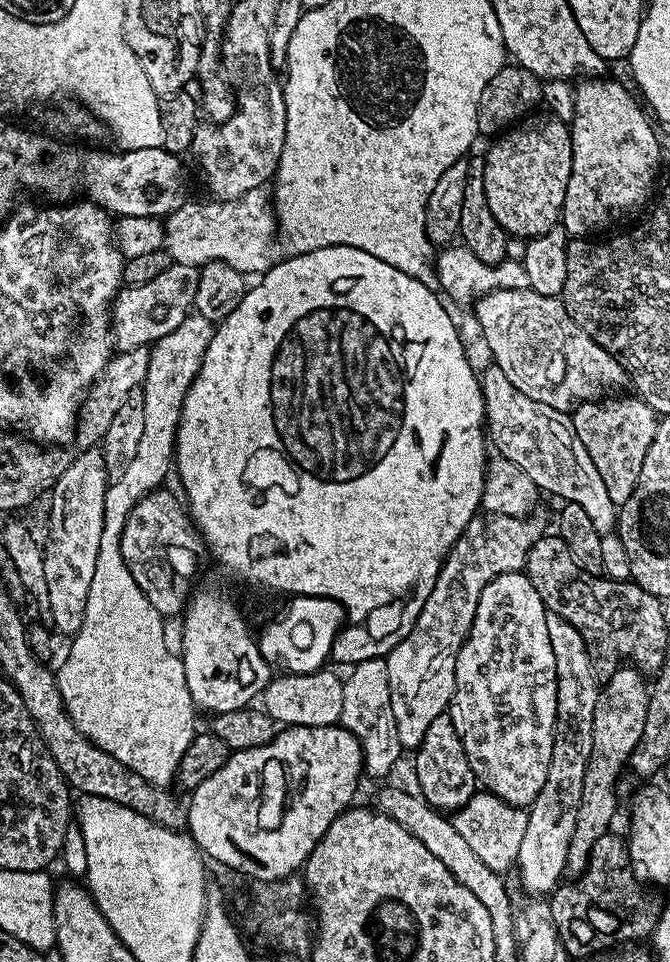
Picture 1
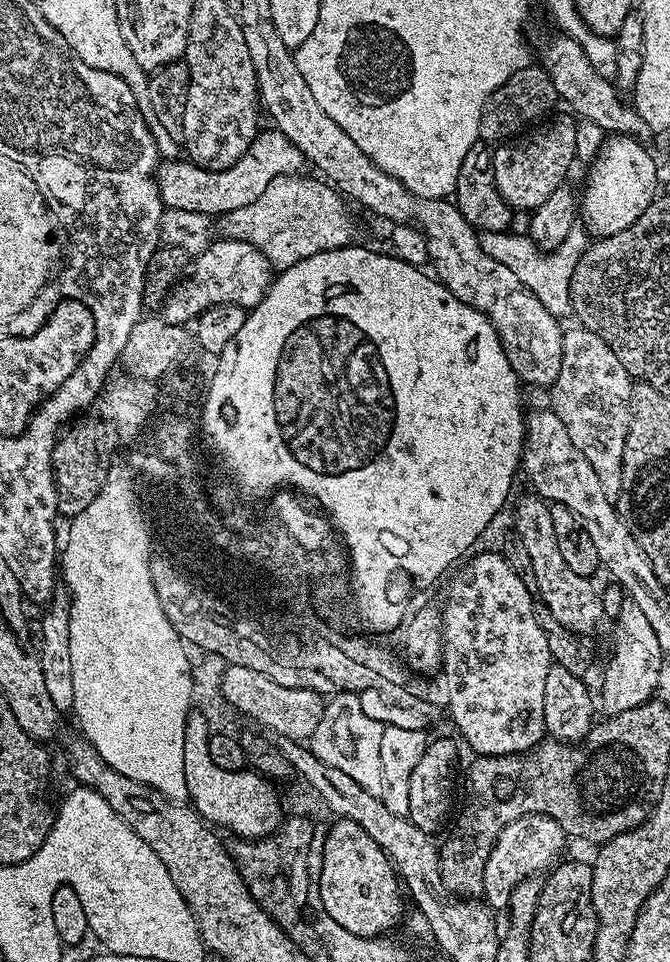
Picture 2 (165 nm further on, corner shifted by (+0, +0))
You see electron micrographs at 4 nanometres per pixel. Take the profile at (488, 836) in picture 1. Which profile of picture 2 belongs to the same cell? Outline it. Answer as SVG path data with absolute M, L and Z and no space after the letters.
M523 816L510 822L510 826L502 830L494 850L490 850L490 858L486 858L483 899L488 907L493 910L507 909L510 898L523 880L540 874L536 872L547 873L561 859L560 851L564 843L564 831L556 820L548 816Z

